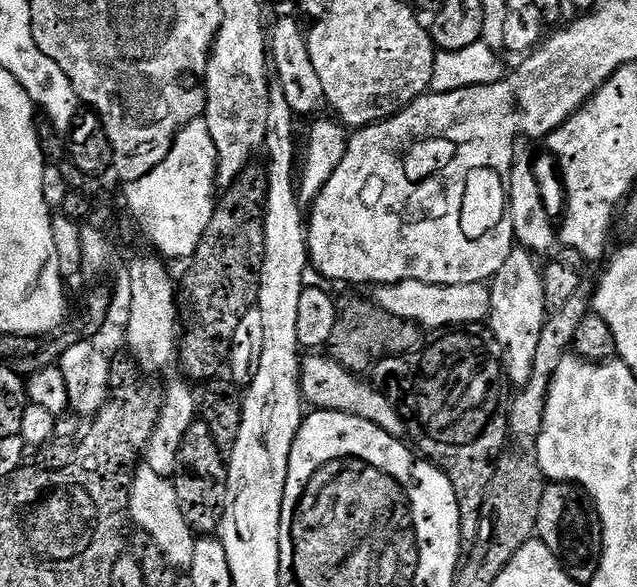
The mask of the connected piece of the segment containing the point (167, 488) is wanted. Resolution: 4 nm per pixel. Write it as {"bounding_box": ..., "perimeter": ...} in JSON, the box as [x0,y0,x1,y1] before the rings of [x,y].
{"bounding_box":[129,467,196,570],"perimeter":[[[148,467],[138,468],[132,474],[129,487],[129,519],[140,532],[151,535],[159,551],[163,551],[174,569],[188,570],[194,558],[196,538],[187,519],[183,519],[183,511],[179,511],[179,495],[175,495],[175,487],[168,476],[156,474]]]}

